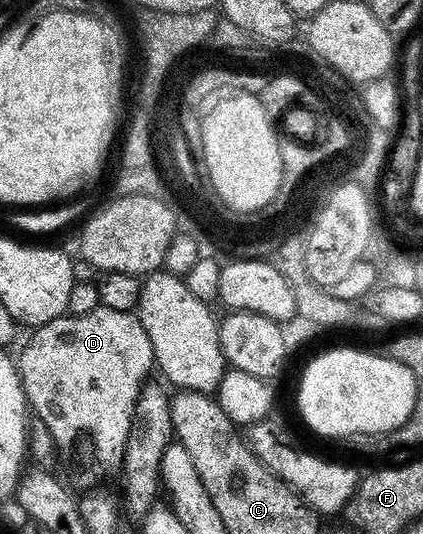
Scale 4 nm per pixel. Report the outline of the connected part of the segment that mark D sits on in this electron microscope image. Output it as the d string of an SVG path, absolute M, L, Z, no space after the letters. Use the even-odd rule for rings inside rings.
M95 308L90 310L90 314L78 314L77 316L63 315L54 318L50 322L39 325L35 329L36 332L28 340L28 345L24 348L20 360L18 356L18 368L21 373L27 372L60 372L60 376L64 380L32 380L27 381L26 388L30 393L30 408L33 413L47 414L46 412L59 412L60 415L68 415L69 427L76 430L88 430L90 434L96 435L98 440L102 438L110 438L110 448L124 448L127 442L127 436L131 432L132 415L135 412L135 404L138 402L139 392L142 385L149 379L148 371L153 371L154 361L152 359L152 347L150 346L150 338L146 334L146 330L142 326L139 315L132 312L123 312L122 310L110 310L109 308ZM76 372L96 372L92 376L92 380L72 380L76 376Z

